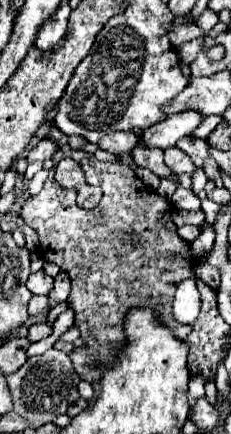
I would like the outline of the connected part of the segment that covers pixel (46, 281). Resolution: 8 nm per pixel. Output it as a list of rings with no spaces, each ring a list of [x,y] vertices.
[[[39,270],[35,274],[29,274],[29,280],[27,280],[27,288],[33,292],[33,294],[49,294],[53,290],[53,278],[45,274],[45,270]]]

